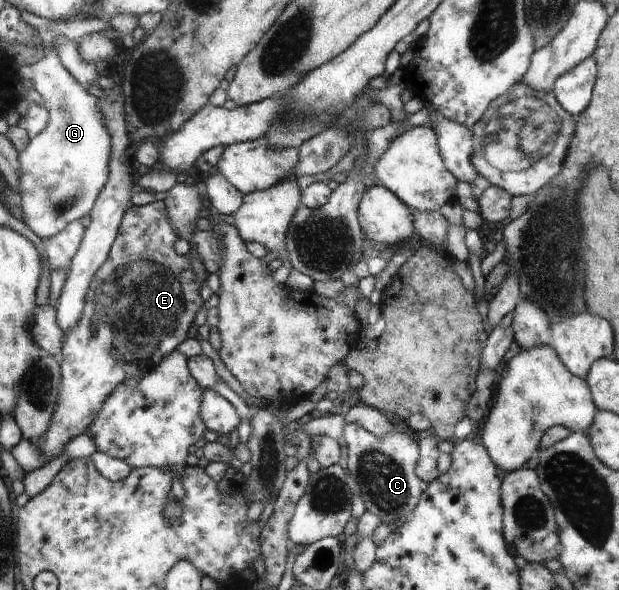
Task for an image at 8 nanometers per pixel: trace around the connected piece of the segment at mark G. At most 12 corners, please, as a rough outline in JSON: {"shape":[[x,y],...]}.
{"shape":[[57,52],[22,66],[49,112],[19,152],[22,220],[44,239],[110,178],[102,104]]}

